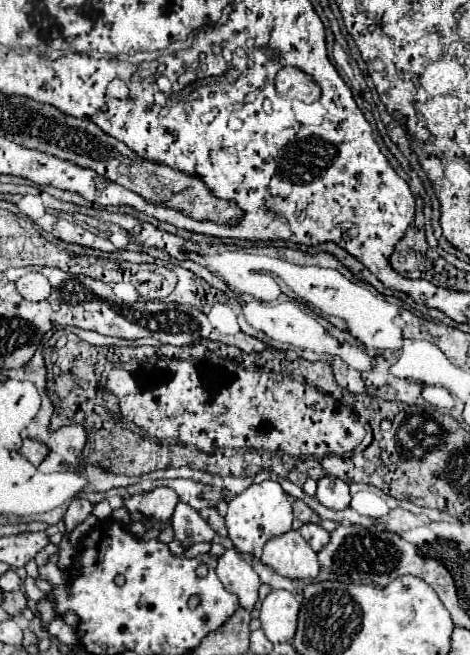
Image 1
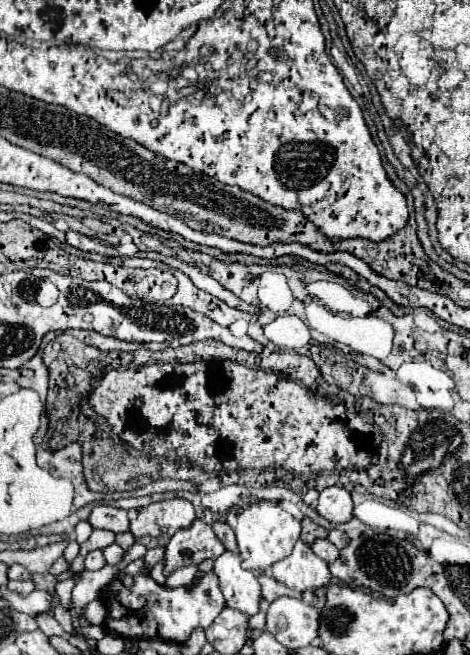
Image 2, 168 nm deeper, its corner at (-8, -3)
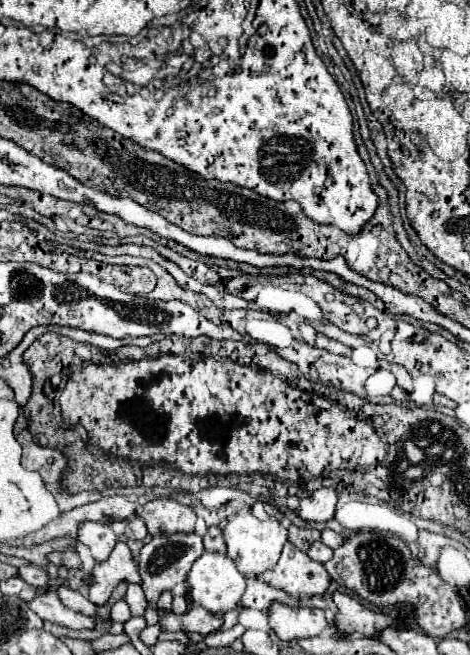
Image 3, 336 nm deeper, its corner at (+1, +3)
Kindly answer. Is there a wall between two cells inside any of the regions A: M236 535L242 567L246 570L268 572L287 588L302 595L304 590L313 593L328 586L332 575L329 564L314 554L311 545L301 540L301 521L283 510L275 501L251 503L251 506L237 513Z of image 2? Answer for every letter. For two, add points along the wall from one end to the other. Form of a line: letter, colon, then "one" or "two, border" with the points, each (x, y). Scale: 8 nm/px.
A: two, border (300, 540), (293, 546), (288, 555), (276, 561), (269, 570)

